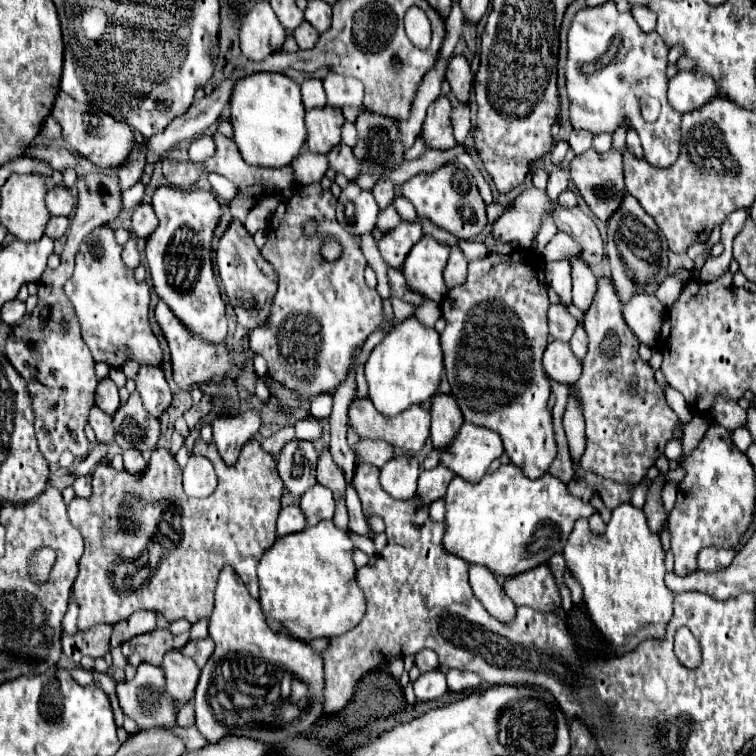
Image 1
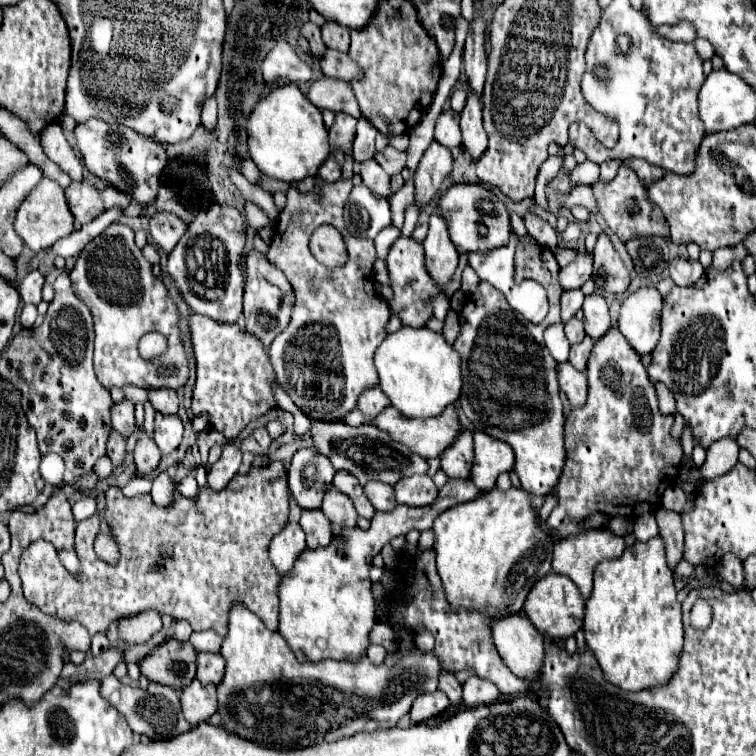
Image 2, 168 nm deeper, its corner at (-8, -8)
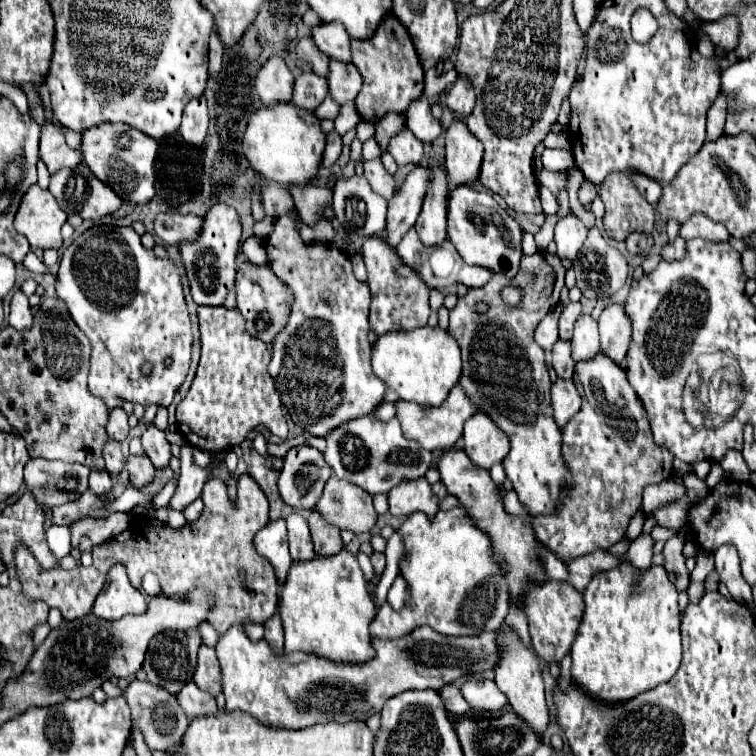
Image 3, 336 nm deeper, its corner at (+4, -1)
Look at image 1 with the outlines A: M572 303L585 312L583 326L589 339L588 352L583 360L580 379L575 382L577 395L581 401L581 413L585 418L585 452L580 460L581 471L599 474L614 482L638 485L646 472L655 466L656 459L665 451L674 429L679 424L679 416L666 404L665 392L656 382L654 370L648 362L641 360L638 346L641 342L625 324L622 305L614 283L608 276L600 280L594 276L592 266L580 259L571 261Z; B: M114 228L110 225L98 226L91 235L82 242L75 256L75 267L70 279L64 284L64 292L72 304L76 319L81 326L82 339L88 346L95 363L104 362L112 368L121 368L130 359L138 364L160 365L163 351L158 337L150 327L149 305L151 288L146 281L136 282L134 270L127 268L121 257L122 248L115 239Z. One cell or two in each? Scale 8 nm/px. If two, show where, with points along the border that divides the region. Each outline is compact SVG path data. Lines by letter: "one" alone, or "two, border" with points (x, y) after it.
A: two, border (597, 280), (591, 304), (586, 312)
B: one

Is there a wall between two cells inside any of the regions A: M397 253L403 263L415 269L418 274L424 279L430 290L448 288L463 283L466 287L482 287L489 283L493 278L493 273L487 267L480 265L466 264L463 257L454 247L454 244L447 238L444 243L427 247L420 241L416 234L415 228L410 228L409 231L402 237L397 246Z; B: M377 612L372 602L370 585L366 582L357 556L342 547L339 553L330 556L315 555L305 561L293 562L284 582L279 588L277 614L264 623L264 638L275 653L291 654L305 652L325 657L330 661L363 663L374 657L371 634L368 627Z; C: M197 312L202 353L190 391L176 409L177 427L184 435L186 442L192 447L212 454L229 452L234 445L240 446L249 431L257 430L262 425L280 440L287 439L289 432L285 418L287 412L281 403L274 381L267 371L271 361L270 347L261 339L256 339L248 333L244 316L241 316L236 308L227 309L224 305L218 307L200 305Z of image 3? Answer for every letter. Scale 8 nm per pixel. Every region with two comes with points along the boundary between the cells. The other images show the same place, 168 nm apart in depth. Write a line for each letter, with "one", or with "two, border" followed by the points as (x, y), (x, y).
A: one
B: two, border (278, 613), (283, 634), (283, 653)
C: one

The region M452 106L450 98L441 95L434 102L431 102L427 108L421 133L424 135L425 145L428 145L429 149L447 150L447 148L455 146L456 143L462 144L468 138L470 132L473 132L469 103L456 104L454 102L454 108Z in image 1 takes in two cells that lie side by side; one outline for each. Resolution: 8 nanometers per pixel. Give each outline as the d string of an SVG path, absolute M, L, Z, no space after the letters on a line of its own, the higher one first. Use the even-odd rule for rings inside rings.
M441 95L427 108L421 133L429 149L447 150L456 145L452 126L452 106L450 98Z
M454 102L452 126L454 139L456 139L458 144L462 144L468 138L470 132L474 130L470 119L470 110L468 102L463 102L462 104Z

